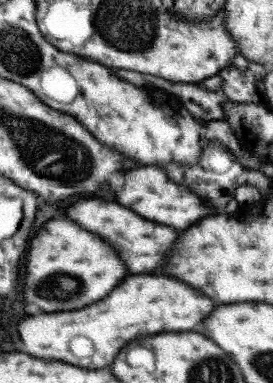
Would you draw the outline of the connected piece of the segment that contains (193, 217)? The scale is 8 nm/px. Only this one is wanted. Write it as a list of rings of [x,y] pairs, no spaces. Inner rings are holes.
[[[146,165],[137,167],[137,170],[125,172],[121,190],[115,192],[115,202],[133,210],[135,214],[139,214],[145,220],[151,220],[157,224],[167,224],[173,228],[187,228],[187,226],[195,224],[197,220],[209,216],[211,212],[217,212],[217,210],[212,210],[203,198],[193,194],[192,190],[187,190],[187,186],[179,186],[180,183],[167,180],[165,176],[163,167],[159,165]]]

